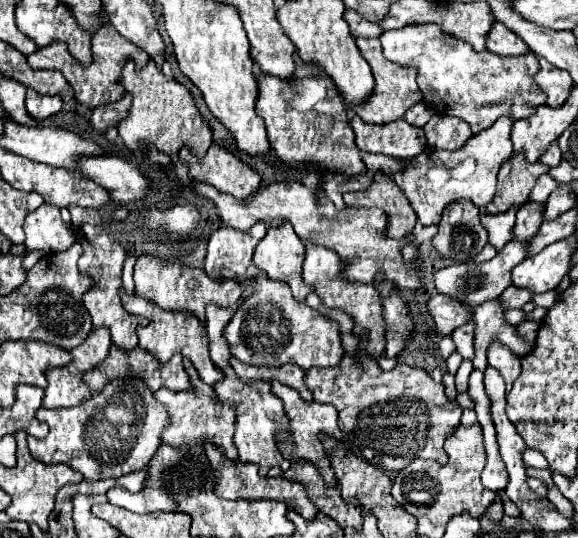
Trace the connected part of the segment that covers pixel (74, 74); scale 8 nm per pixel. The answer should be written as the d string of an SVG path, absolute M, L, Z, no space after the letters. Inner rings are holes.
M105 23L95 35L93 35L93 61L91 65L81 65L65 47L65 43L51 43L49 47L39 47L33 55L27 55L27 61L33 69L59 69L65 79L69 81L69 85L75 89L75 97L81 105L87 105L91 109L103 105L103 103L113 103L117 99L121 99L121 95L125 93L125 89L121 87L119 79L121 79L121 71L123 65L127 63L127 59L131 57L137 65L137 69L145 67L149 63L149 55L137 47L135 43L129 43L129 39L125 39L119 31L113 31L113 27L109 27L109 23Z

